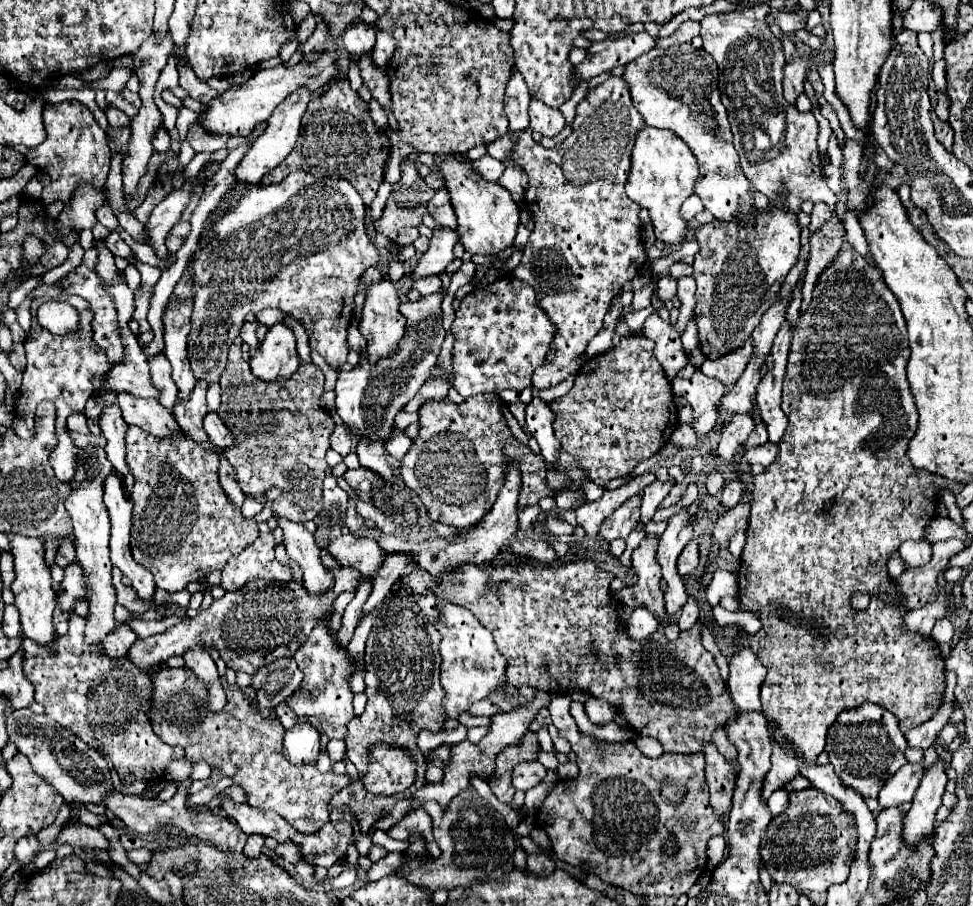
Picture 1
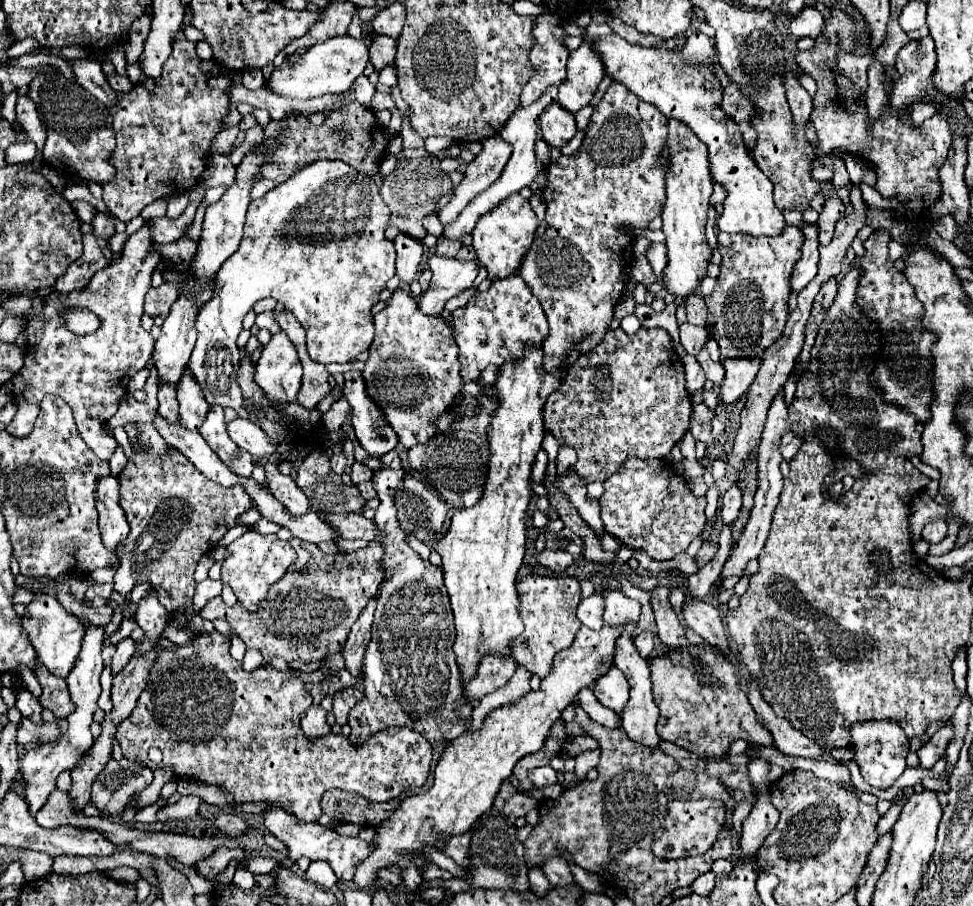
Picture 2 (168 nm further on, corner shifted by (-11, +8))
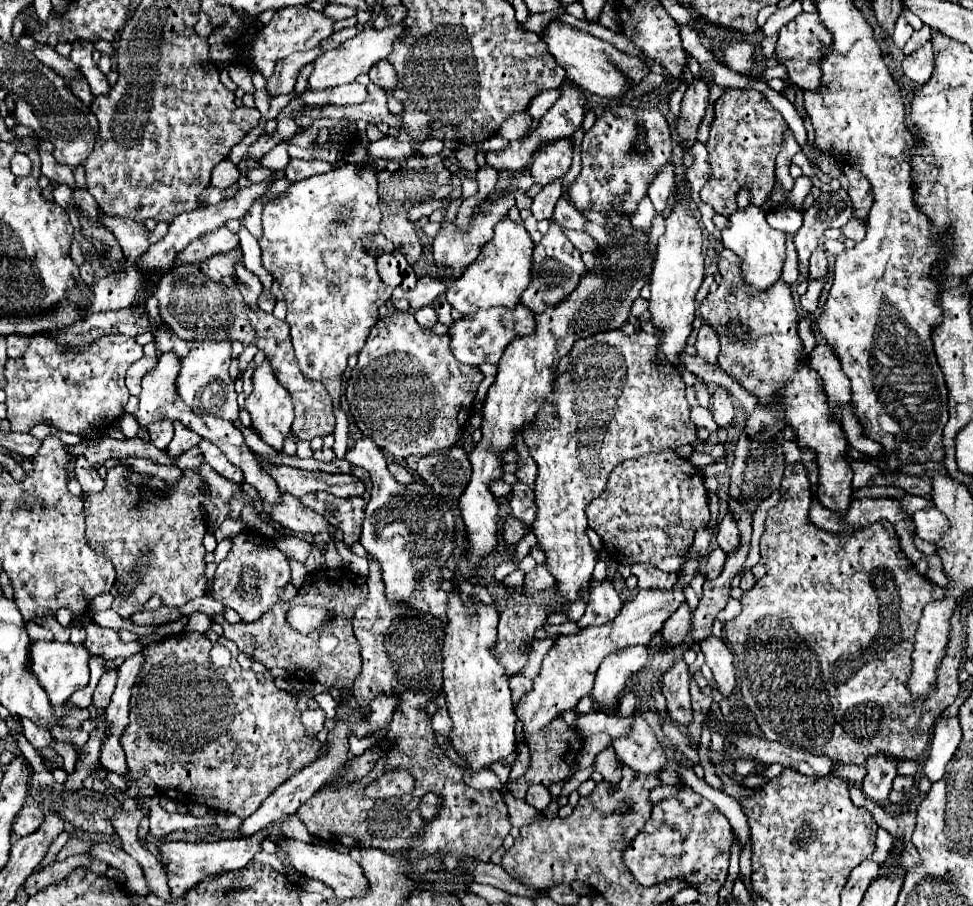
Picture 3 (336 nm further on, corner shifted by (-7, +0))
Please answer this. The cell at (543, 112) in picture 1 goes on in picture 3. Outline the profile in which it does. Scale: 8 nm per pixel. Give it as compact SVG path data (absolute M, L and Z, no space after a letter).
M569 140L553 142L551 146L543 146L531 164L531 176L535 184L547 186L549 182L563 178L571 168L571 144Z

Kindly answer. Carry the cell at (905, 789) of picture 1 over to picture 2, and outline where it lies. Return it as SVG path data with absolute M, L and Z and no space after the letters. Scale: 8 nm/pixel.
M949 726L939 728L939 730L931 736L931 740L917 750L919 766L931 770L931 768L935 766L935 762L939 760L939 756L945 752L945 748L947 748L947 744L949 744L951 738L953 738L953 728L949 728Z

